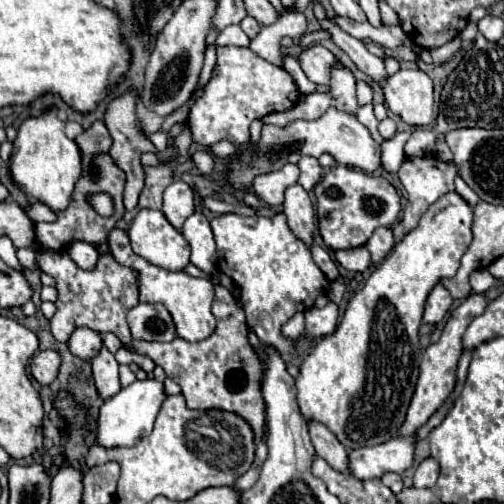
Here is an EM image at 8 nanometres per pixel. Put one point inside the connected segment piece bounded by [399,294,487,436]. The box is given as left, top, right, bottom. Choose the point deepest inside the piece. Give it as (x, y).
(436, 381)

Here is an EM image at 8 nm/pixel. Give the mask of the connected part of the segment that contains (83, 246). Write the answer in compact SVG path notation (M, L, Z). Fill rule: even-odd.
M73 240L67 244L65 252L71 256L71 260L81 266L83 270L91 270L95 264L97 264L97 258L99 258L99 252L95 250L95 246L87 244L87 242L81 242L81 240Z

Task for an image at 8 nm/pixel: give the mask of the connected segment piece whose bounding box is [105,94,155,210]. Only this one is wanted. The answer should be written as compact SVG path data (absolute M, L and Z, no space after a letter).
M125 94L121 98L115 98L105 114L105 126L113 138L113 146L109 150L109 156L115 160L115 164L125 172L127 180L125 180L125 192L123 192L123 204L125 210L133 210L137 206L137 198L143 190L143 180L145 180L145 172L143 166L139 162L139 156L145 150L155 150L155 146L145 138L143 130L137 124L137 116L135 116L135 104L137 104L137 96L135 94Z

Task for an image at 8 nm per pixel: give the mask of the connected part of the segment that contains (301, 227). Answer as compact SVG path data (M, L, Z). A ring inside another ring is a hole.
M293 184L285 190L283 212L287 216L291 232L305 244L311 244L315 228L315 210L309 194L303 190L301 184Z

